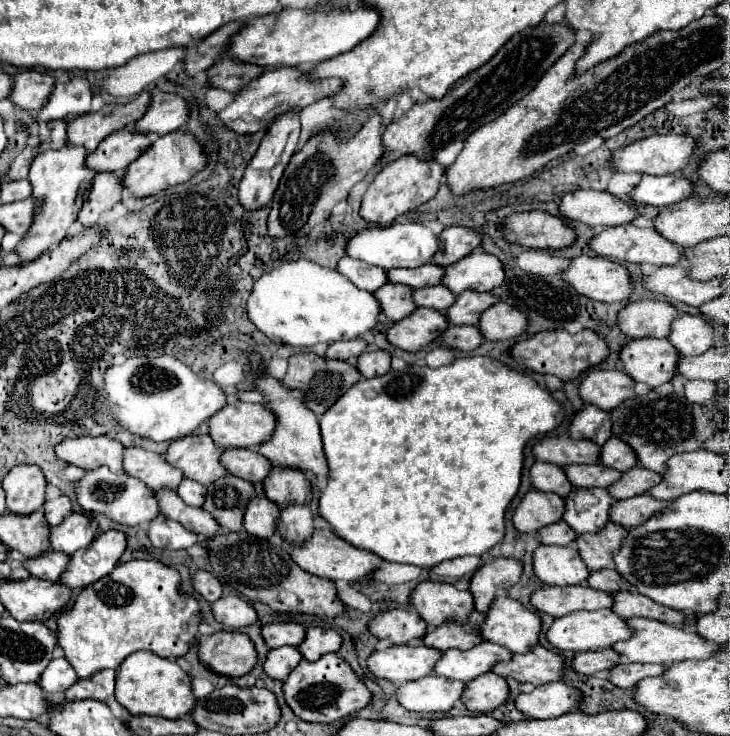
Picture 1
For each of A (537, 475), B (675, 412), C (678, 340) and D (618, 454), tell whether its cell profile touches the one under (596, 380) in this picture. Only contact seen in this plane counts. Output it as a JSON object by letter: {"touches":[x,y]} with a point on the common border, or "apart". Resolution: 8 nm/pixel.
{"A":"apart","B":{"touches":[621,403]},"C":"apart","D":"apart"}

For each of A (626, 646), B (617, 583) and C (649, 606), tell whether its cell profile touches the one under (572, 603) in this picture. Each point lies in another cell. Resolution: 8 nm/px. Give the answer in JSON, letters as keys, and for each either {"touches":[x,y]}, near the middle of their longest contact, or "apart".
{"A":"apart","B":{"touches":[596,589]},"C":{"touches":[612,600]}}

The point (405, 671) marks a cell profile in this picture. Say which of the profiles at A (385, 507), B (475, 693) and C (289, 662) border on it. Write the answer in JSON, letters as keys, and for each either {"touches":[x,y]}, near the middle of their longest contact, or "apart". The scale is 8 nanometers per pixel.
{"A":"apart","B":"apart","C":"apart"}

